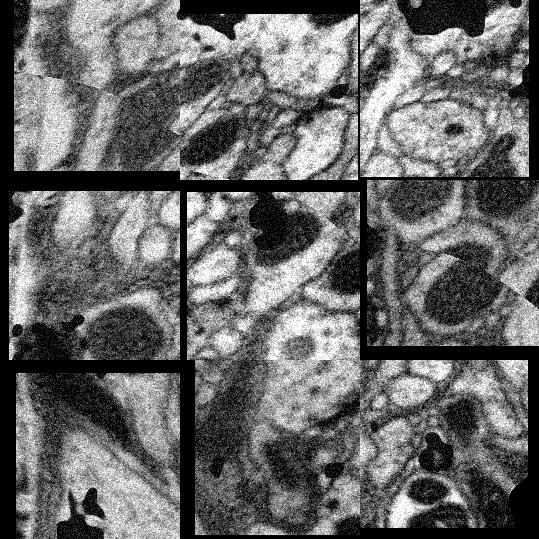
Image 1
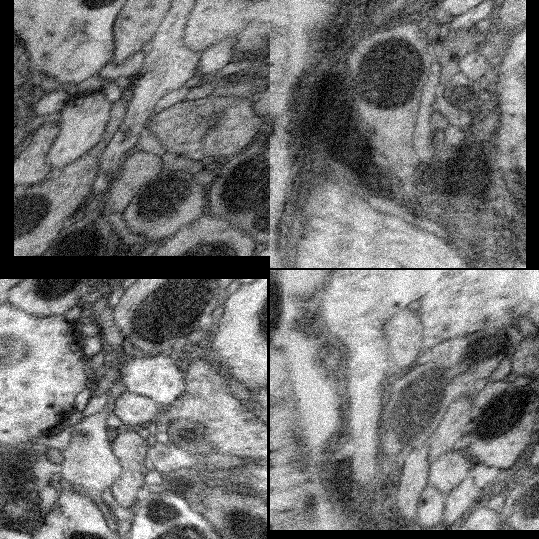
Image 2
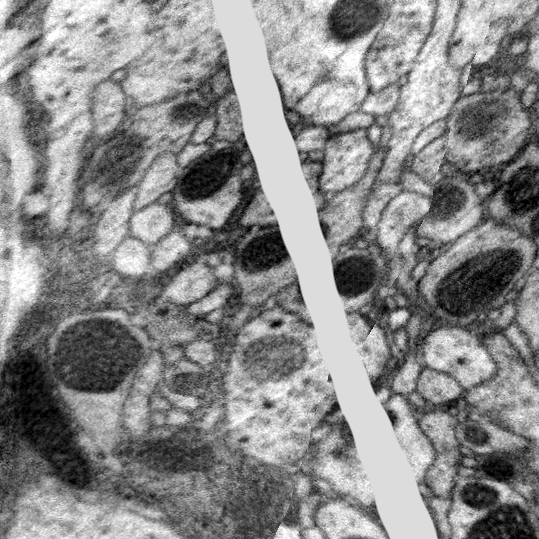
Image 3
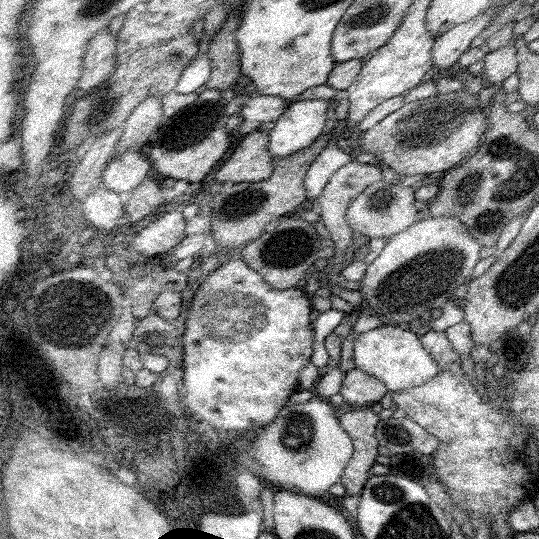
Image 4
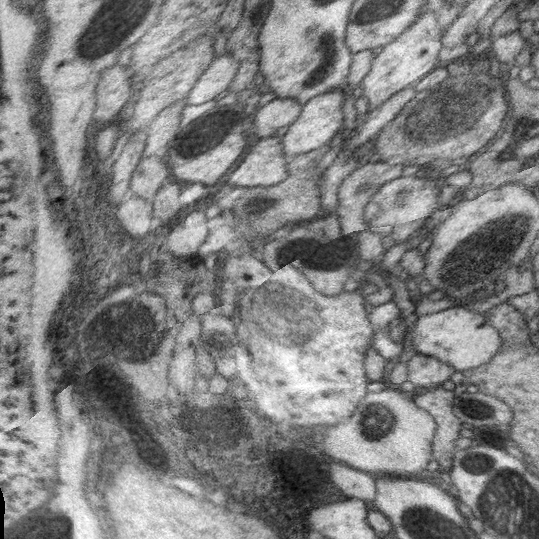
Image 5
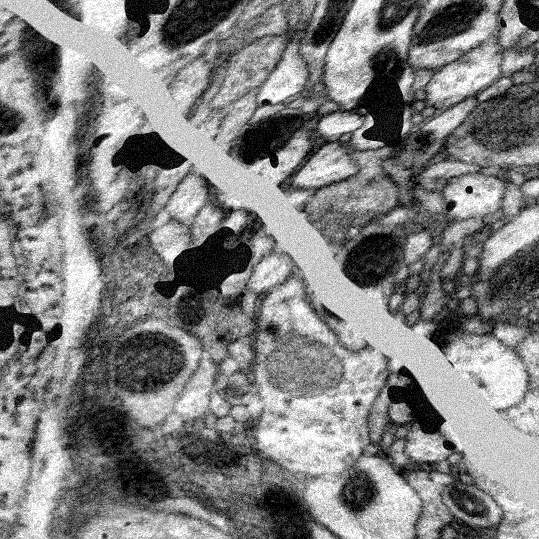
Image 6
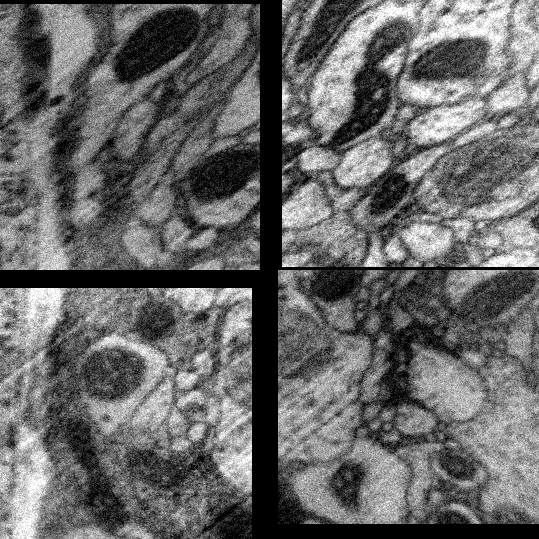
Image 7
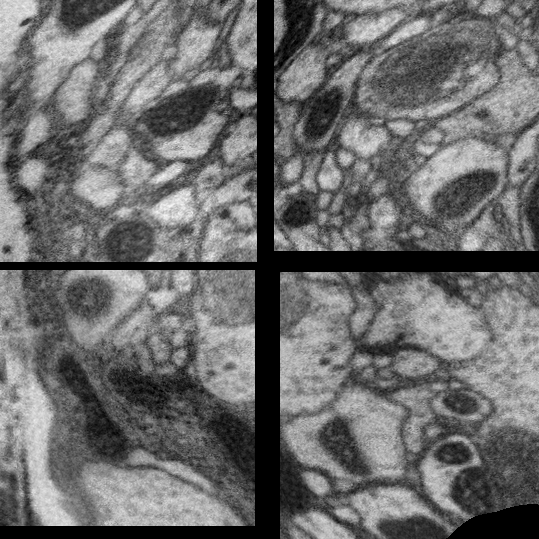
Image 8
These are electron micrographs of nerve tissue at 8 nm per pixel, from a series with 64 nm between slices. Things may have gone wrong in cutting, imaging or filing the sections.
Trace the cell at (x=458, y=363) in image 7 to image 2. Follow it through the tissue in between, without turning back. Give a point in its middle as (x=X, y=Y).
(x=155, y=376)

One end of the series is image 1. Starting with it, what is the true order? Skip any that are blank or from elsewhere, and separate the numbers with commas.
1, 2, 3, 4, 5, 6, 7, 8

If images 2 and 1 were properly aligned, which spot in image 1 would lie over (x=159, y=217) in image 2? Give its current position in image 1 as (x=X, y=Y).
(x=412, y=212)

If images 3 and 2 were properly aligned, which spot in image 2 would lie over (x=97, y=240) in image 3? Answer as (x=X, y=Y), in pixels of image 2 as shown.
(x=398, y=486)

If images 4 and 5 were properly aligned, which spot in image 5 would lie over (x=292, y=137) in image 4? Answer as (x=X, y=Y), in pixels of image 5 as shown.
(x=311, y=140)

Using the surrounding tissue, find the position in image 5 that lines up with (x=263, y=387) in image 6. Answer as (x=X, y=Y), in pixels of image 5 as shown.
(x=247, y=334)

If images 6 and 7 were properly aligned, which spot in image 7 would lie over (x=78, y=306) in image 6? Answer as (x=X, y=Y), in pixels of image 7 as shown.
(x=40, y=315)

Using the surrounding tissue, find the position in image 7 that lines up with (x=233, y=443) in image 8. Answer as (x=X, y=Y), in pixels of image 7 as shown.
(x=236, y=536)

